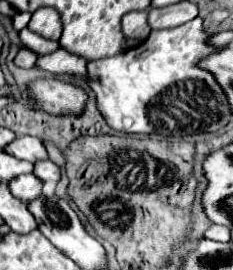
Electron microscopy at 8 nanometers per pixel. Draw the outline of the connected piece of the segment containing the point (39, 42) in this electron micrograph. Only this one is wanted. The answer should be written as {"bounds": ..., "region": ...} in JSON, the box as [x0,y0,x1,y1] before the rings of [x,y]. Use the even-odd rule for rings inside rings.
{"bounds":[19,29,59,55],"region":[[[21,29],[21,31],[19,31],[19,39],[21,39],[21,43],[23,43],[27,49],[31,49],[31,51],[37,53],[37,55],[51,53],[51,51],[59,49],[59,43],[49,41],[49,39],[45,39],[45,37],[41,37],[41,35],[35,35],[35,33],[29,31],[29,29]]]}

